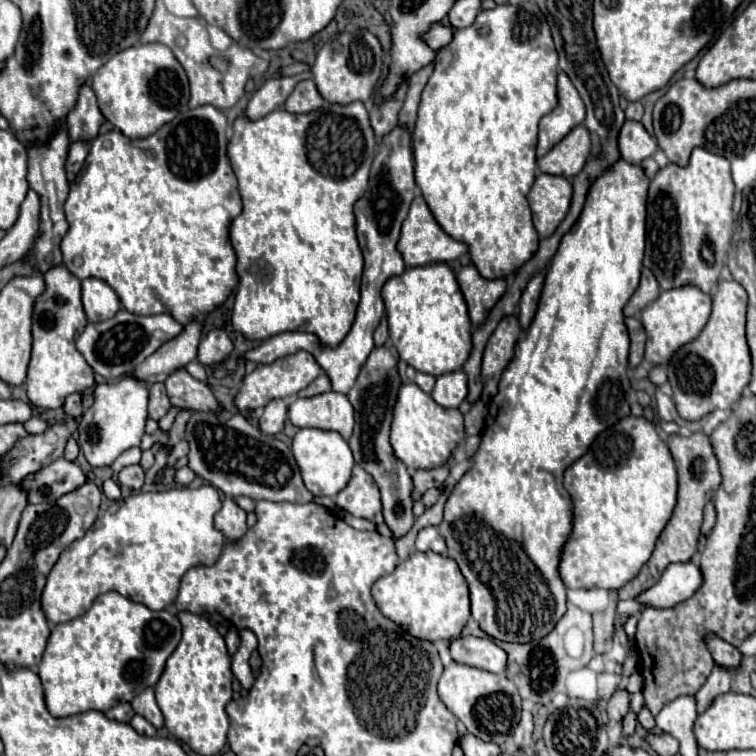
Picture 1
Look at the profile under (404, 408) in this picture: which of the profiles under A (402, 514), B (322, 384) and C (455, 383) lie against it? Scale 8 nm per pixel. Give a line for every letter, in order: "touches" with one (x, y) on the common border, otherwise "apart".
A: touches (390, 431)
B: apart
C: touches (440, 404)

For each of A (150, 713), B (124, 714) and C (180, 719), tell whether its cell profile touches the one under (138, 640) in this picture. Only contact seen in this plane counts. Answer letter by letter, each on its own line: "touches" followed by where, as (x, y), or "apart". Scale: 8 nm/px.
A: touches (140, 692)
B: touches (116, 704)
C: touches (173, 651)

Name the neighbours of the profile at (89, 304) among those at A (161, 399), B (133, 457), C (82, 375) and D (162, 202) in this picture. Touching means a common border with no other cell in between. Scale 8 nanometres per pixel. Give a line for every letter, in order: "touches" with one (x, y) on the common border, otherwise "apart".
A: apart
B: apart
C: touches (81, 301)
D: touches (107, 284)

